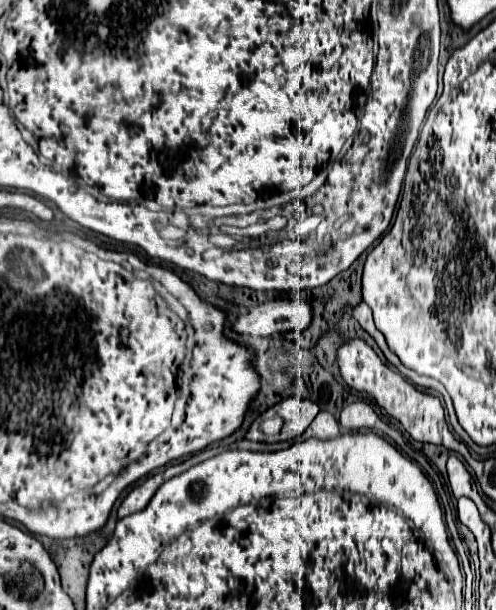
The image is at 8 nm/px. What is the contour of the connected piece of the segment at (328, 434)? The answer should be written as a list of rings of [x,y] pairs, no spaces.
[[[321,411],[313,419],[313,423],[311,423],[309,429],[311,429],[311,435],[315,439],[333,439],[333,437],[337,437],[341,433],[337,419],[331,413],[327,413],[327,411]]]

